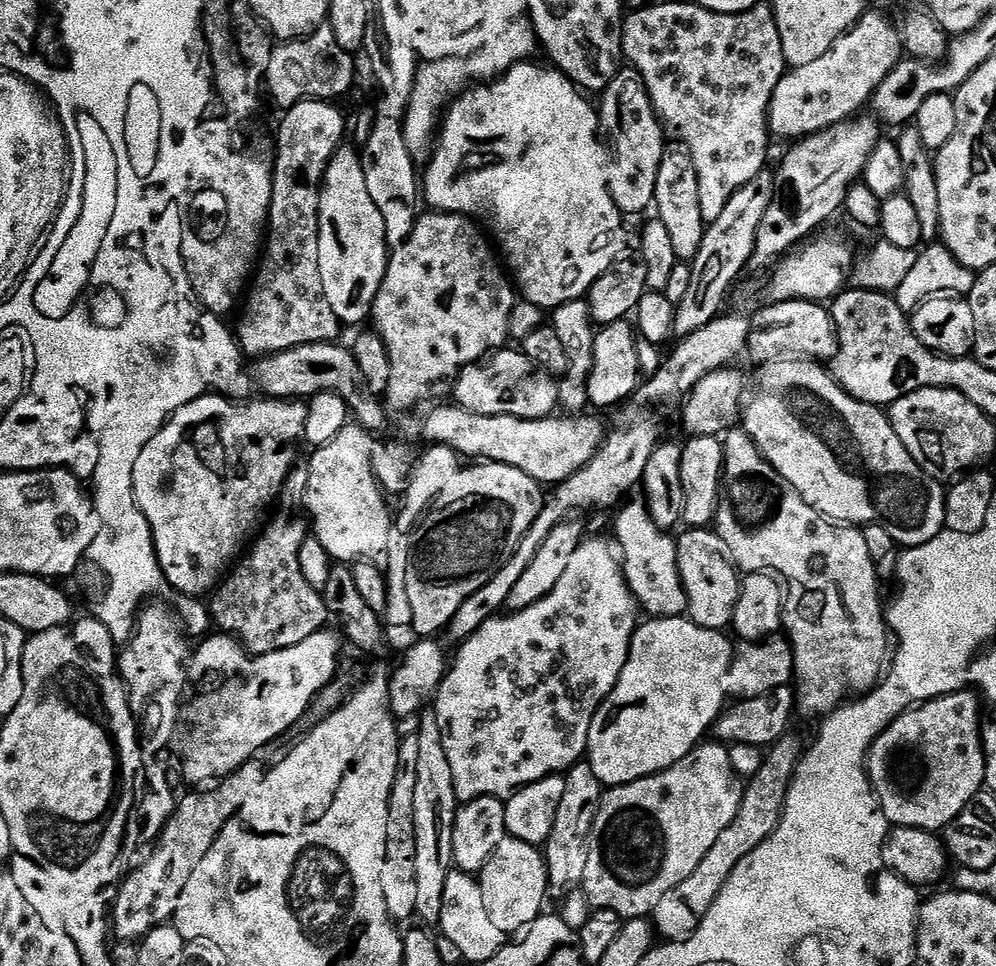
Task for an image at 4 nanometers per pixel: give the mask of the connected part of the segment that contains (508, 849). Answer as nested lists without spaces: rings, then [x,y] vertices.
[[[508,836],[498,846],[498,850],[490,854],[478,873],[478,879],[482,900],[486,902],[486,914],[490,914],[494,926],[498,926],[498,930],[505,934],[520,932],[528,927],[531,929],[545,911],[544,899],[550,896],[548,864],[544,861],[543,851],[535,844]]]

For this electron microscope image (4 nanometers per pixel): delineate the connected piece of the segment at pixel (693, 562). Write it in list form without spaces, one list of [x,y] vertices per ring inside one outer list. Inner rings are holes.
[[[711,527],[688,528],[676,540],[678,570],[688,599],[687,619],[703,628],[724,630],[734,618],[740,597],[741,573],[726,555],[722,538]]]

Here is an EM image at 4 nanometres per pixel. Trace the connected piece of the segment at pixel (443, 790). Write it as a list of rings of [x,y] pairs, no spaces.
[[[425,711],[420,717],[418,742],[414,750],[418,754],[418,772],[415,774],[414,816],[415,816],[415,873],[418,881],[417,917],[425,925],[439,925],[442,914],[442,895],[446,888],[446,878],[452,871],[453,826],[456,821],[460,801],[454,790],[454,778],[447,761],[445,747],[442,746],[441,728],[435,711]]]

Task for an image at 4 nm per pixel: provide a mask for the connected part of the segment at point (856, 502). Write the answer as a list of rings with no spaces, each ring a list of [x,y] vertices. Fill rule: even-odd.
[[[799,358],[776,360],[773,364],[767,365],[761,372],[764,373],[756,380],[756,393],[754,393],[753,396],[751,393],[750,399],[742,408],[742,431],[756,443],[757,450],[763,454],[770,466],[774,466],[776,473],[780,475],[811,508],[817,508],[821,516],[826,516],[829,520],[839,522],[845,526],[877,524],[880,527],[884,527],[886,531],[889,532],[890,538],[895,541],[897,545],[903,546],[904,548],[922,546],[922,542],[930,542],[930,538],[934,538],[940,532],[945,531],[945,485],[930,474],[926,474],[926,470],[922,470],[922,466],[918,466],[918,462],[914,462],[910,450],[906,450],[906,446],[902,446],[902,438],[898,438],[889,413],[885,411],[883,407],[867,404],[858,398],[854,398],[832,377],[831,371],[829,371],[827,367],[821,366],[819,363],[811,360],[801,360]]]

